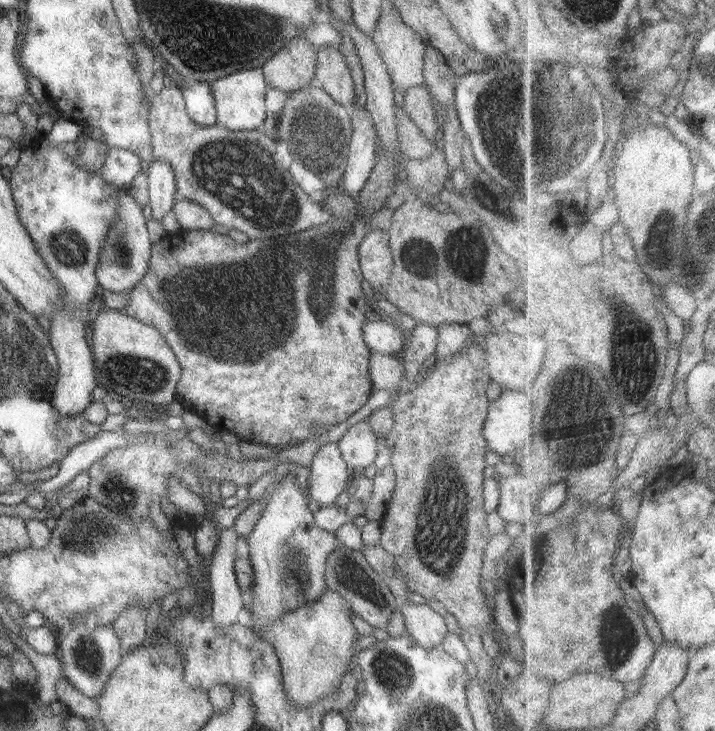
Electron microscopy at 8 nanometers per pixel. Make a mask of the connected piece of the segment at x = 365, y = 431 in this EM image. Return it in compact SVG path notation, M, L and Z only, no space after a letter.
M362 419L348 428L337 443L347 466L354 469L356 473L360 473L374 463L376 454L381 448L381 438L381 435L372 430L368 421Z

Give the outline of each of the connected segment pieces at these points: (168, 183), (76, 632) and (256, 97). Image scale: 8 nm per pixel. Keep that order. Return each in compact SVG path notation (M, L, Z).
M155 158L149 164L147 173L152 218L161 222L164 215L173 210L173 204L177 199L174 169L168 161Z
M96 620L79 623L74 629L67 632L55 633L60 647L61 662L63 664L63 676L88 698L100 700L100 693L108 681L108 677L114 669L120 665L125 655L120 646L120 639L115 636L113 625L100 625Z
M261 67L240 70L240 72L234 72L230 76L220 78L220 80L214 80L210 84L210 90L212 90L216 104L218 124L231 131L261 130L266 118L264 96L267 88Z

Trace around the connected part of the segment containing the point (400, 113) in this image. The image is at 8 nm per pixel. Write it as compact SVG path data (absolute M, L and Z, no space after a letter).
M396 107L396 122L399 146L408 158L420 160L436 150L434 139L426 138L403 108Z

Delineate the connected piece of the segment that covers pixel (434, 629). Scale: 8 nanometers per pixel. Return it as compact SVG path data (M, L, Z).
M401 601L400 609L404 615L405 628L418 645L432 649L441 648L448 633L444 617L428 605Z

